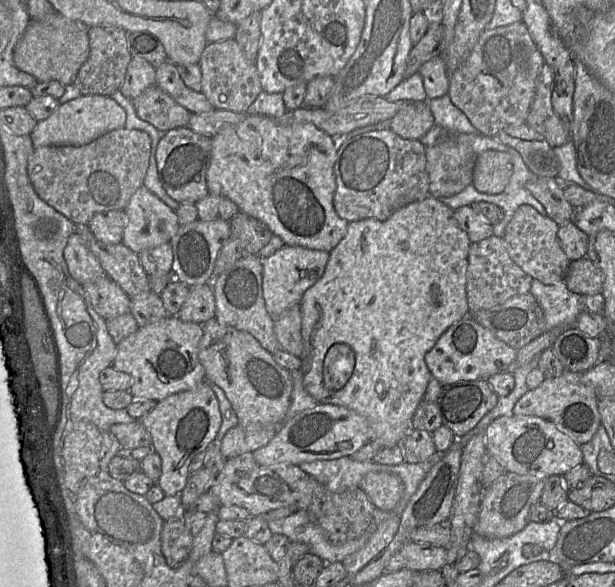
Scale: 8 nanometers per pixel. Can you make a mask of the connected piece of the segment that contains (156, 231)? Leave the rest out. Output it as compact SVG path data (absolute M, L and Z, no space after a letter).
M144 186L133 194L124 212L126 222L122 243L137 254L170 242L180 227L176 212Z

